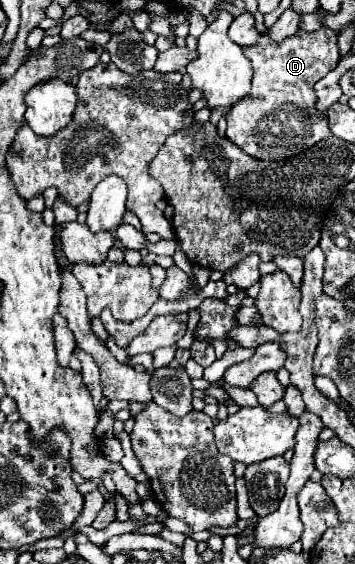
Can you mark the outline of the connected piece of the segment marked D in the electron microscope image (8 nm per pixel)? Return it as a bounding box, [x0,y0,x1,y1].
[225,28,339,160]

